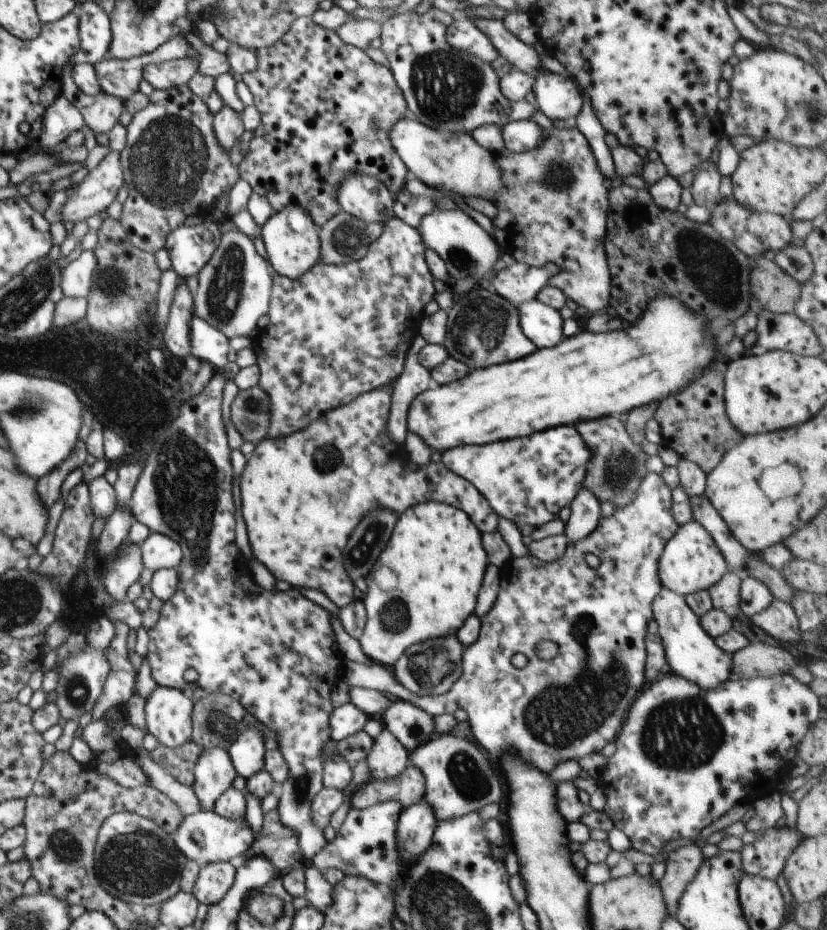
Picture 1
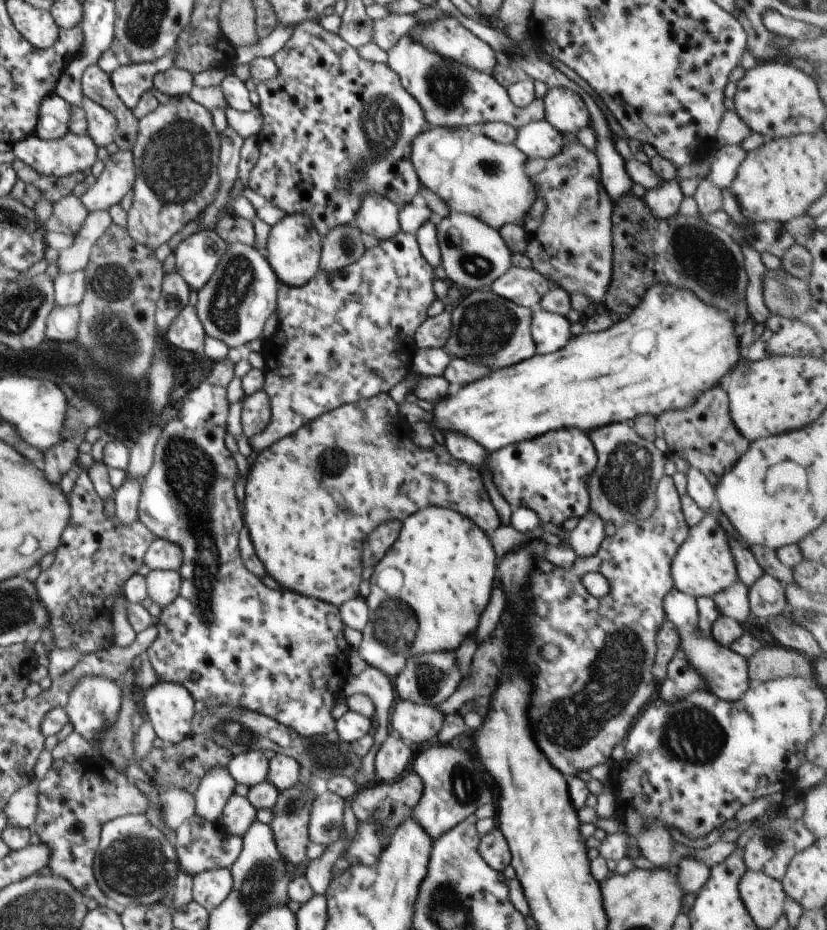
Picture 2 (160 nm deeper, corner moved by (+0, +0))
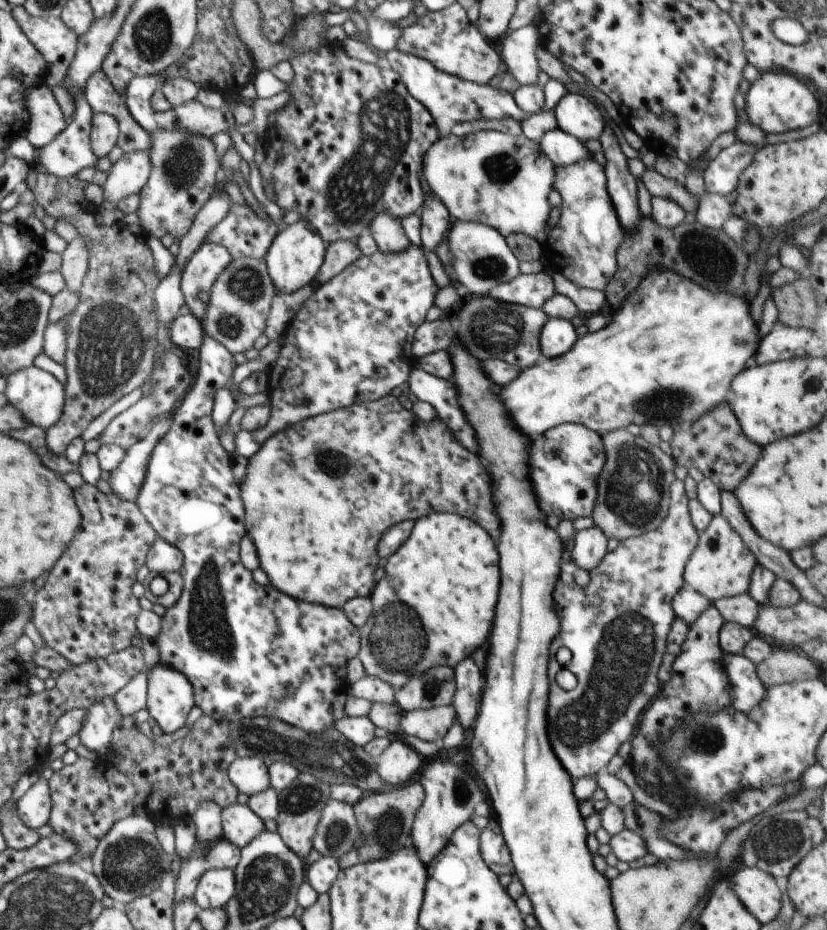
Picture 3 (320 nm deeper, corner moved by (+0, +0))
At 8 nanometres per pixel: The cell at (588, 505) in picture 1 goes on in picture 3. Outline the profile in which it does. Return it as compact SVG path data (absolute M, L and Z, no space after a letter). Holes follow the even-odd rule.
M596 526L577 531L571 539L573 549L570 556L578 569L590 572L594 570L608 554L608 538Z

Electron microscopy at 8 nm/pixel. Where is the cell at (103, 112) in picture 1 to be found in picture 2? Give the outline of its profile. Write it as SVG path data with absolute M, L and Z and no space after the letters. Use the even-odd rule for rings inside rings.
M84 97L81 107L87 116L87 134L99 147L106 147L113 141L116 129L116 117L103 106L96 104L88 97Z

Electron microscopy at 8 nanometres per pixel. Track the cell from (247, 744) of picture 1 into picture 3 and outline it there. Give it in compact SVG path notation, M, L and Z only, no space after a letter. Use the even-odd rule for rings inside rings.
M238 757L227 770L232 784L251 797L270 788L270 775L266 764L260 757Z

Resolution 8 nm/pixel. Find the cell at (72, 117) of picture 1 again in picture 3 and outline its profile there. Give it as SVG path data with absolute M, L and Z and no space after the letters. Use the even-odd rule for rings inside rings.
M44 83L25 90L25 105L29 121L22 136L39 150L52 142L66 128L68 121L51 88Z

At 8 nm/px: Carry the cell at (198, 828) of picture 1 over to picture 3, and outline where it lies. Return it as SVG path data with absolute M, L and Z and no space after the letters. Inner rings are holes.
M220 838L208 845L195 843L191 856L181 865L175 882L175 904L192 898L200 877L210 869L232 869L241 859L241 848Z

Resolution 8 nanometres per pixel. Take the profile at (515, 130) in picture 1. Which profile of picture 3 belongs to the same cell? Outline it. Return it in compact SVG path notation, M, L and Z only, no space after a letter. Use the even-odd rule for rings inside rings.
M556 127L544 133L538 146L556 167L565 167L588 158L594 158L584 143L574 135Z

